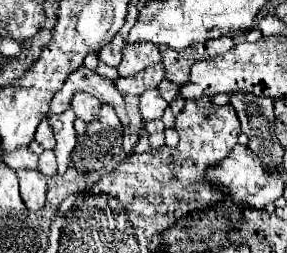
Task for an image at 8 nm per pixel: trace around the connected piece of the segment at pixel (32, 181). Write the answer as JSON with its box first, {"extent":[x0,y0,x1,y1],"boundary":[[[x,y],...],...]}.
{"extent":[17,169,47,211],"boundary":[[[37,169],[17,171],[21,181],[21,197],[29,211],[41,211],[45,207],[47,195],[47,177]]]}

